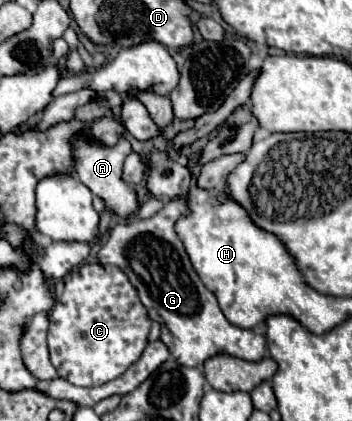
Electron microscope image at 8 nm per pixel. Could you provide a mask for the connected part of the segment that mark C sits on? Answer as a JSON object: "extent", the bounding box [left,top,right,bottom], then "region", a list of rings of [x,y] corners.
{"extent":[49,262,151,386],"region":[[[85,262],[77,268],[73,268],[65,280],[63,290],[51,310],[49,318],[49,358],[55,366],[57,374],[65,378],[67,382],[75,386],[101,386],[111,382],[113,378],[119,378],[137,358],[141,358],[145,346],[149,344],[149,330],[151,330],[151,318],[141,306],[141,300],[137,298],[137,290],[133,290],[133,284],[117,266],[101,266],[99,262]]]}

